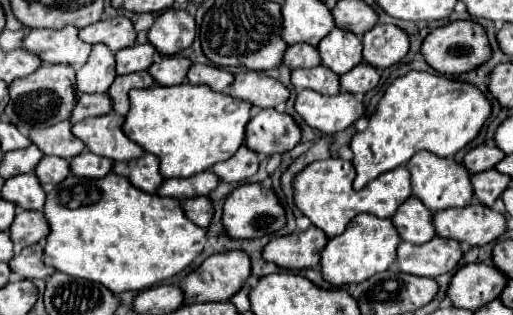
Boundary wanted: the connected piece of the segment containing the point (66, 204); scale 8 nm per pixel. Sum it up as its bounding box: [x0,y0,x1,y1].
[42,172,206,294]

